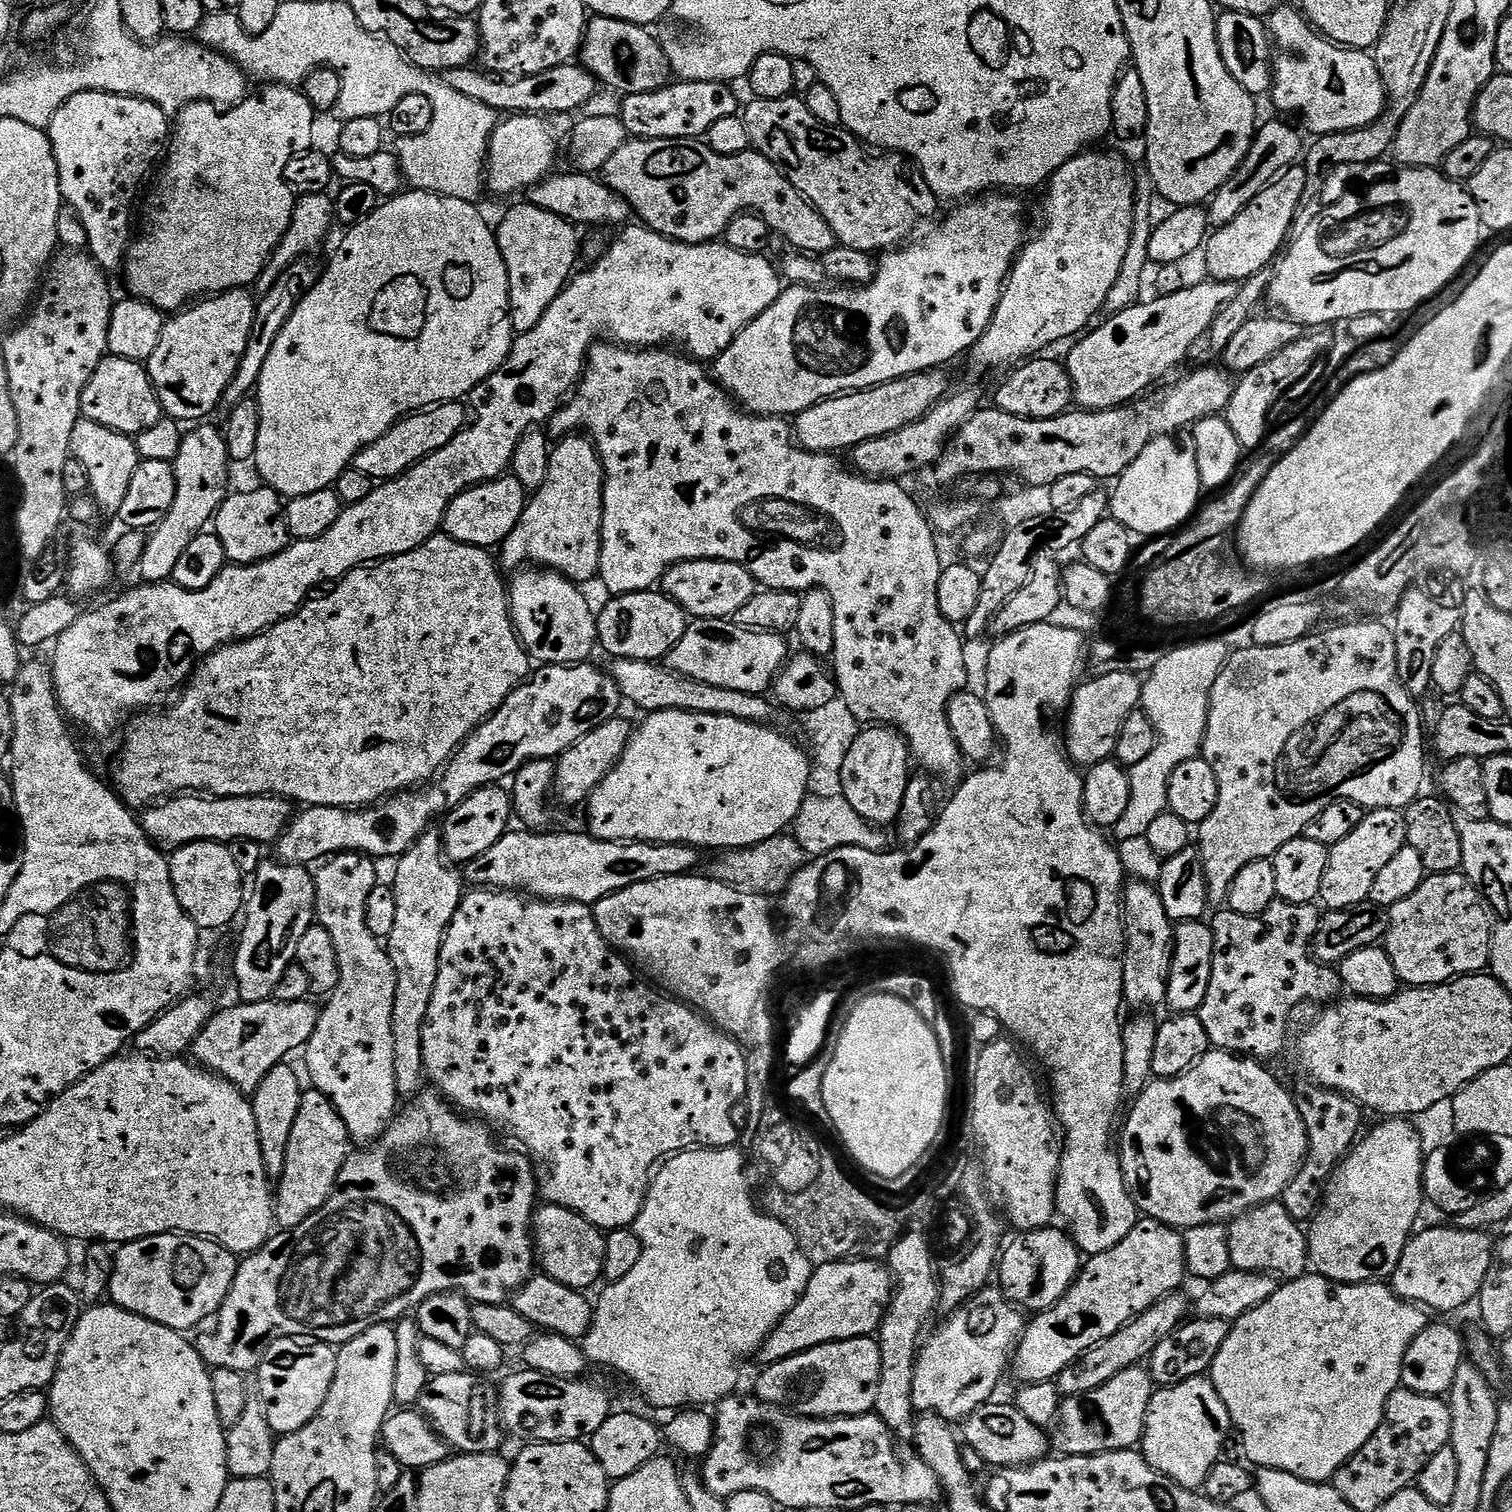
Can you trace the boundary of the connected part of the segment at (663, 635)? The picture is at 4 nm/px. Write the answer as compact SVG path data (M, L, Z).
M660 590L647 592L631 592L625 596L612 596L604 609L599 609L596 618L596 638L601 649L609 652L615 659L634 659L660 662L668 657L670 650L678 646L678 642L686 634L690 617L684 608Z

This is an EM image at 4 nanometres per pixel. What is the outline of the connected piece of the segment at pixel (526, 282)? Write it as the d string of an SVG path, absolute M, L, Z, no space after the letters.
M521 202L501 218L494 231L510 282L508 317L512 320L513 333L529 332L542 322L542 314L546 314L550 302L558 298L577 271L576 259L580 256L580 248L582 252L577 225L558 214L550 214L550 210Z

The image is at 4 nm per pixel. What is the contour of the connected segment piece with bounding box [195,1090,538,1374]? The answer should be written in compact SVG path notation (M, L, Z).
M435 1090L421 1091L420 1095L415 1097L411 1102L399 1109L398 1115L393 1119L392 1123L388 1125L388 1129L384 1131L384 1135L379 1140L375 1141L370 1147L365 1150L356 1150L349 1155L347 1162L342 1166L342 1170L338 1174L338 1182L336 1189L332 1191L332 1197L324 1203L322 1210L318 1210L314 1214L310 1214L310 1218L306 1218L306 1222L299 1224L297 1228L291 1229L288 1241L285 1242L281 1248L275 1248L275 1243L269 1242L264 1247L252 1253L251 1256L243 1257L239 1261L236 1269L236 1277L230 1286L230 1294L226 1294L224 1304L221 1306L218 1315L215 1317L214 1325L216 1329L213 1330L212 1336L204 1336L201 1340L195 1341L196 1351L199 1352L200 1357L204 1359L204 1363L208 1365L209 1369L225 1368L226 1370L234 1370L235 1372L242 1372L245 1374L255 1373L259 1369L260 1364L264 1361L266 1350L279 1340L286 1340L289 1338L307 1338L310 1340L320 1340L324 1344L339 1346L350 1343L354 1338L358 1338L358 1334L366 1334L368 1328L373 1328L375 1324L391 1325L393 1322L399 1321L401 1318L407 1317L409 1313L415 1310L426 1298L430 1298L434 1294L442 1294L443 1292L459 1292L469 1302L478 1304L502 1304L509 1298L515 1297L523 1284L527 1284L534 1275L534 1213L538 1207L538 1176L534 1171L534 1164L527 1155L515 1156L512 1152L503 1152L502 1149L496 1145L497 1137L494 1135L493 1129L489 1125L481 1122L476 1118L469 1118L467 1115L461 1114L457 1109L453 1108L439 1092Z

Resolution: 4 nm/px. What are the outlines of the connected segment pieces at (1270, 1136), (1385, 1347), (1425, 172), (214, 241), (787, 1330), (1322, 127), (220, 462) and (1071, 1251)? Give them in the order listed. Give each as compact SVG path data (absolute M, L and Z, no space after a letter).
M1210 1050L1190 1071L1175 1076L1172 1080L1153 1079L1140 1091L1140 1095L1131 1101L1132 1109L1128 1112L1128 1121L1125 1124L1123 1121L1122 1131L1118 1136L1118 1155L1128 1192L1132 1195L1137 1209L1145 1217L1177 1230L1187 1230L1207 1224L1227 1225L1244 1212L1250 1212L1253 1208L1262 1208L1283 1197L1286 1186L1290 1186L1290 1182L1298 1174L1304 1159L1308 1156L1308 1127L1302 1122L1293 1093L1288 1093L1264 1068L1267 1067L1263 1063L1239 1054Z
M1305 1274L1296 1280L1281 1283L1276 1289L1276 1293L1262 1306L1242 1314L1229 1327L1226 1342L1222 1342L1222 1350L1218 1350L1218 1358L1214 1358L1210 1369L1210 1379L1214 1390L1218 1390L1218 1398L1226 1402L1226 1410L1232 1419L1232 1427L1238 1433L1240 1431L1240 1444L1244 1447L1243 1459L1249 1465L1256 1464L1257 1469L1273 1468L1282 1470L1286 1474L1294 1474L1294 1478L1302 1478L1306 1482L1315 1484L1327 1484L1335 1477L1337 1470L1345 1464L1378 1430L1378 1426L1384 1417L1386 1402L1390 1394L1394 1394L1396 1389L1401 1387L1402 1362L1406 1358L1406 1350L1418 1334L1429 1323L1430 1316L1419 1304L1412 1304L1409 1300L1404 1300L1392 1291L1387 1283L1377 1282L1374 1284L1339 1284L1325 1276L1315 1274Z
M1388 162L1367 165L1361 172L1364 173L1360 176L1360 185L1357 186L1356 192L1348 192L1345 196L1338 197L1333 202L1332 208L1318 213L1300 233L1297 231L1295 233L1295 236L1297 235L1296 241L1294 241L1294 236L1291 243L1287 245L1286 255L1275 265L1272 281L1268 287L1267 303L1269 305L1272 303L1276 307L1273 309L1279 310L1287 319L1295 320L1297 325L1332 326L1328 324L1336 324L1339 320L1347 322L1356 319L1358 316L1382 316L1397 314L1396 312L1412 312L1419 304L1426 303L1431 296L1438 295L1467 266L1468 259L1475 254L1476 247L1480 244L1482 225L1478 214L1478 206L1463 183L1452 180L1449 176L1445 176L1443 171L1436 168L1396 167Z
M268 84L261 88L264 88L261 92L253 91L234 108L221 110L214 104L188 104L182 111L175 113L174 131L171 133L170 143L166 149L166 159L155 177L155 180L157 179L156 189L153 190L152 197L148 200L148 209L144 212L144 220L148 225L145 226L144 233L141 236L139 233L135 237L134 243L129 247L122 269L124 280L128 283L129 290L132 291L129 293L135 299L145 300L147 304L153 304L161 312L172 314L183 309L189 302L199 301L209 294L230 292L233 288L247 289L249 286L255 285L267 266L268 259L272 257L277 246L282 242L297 203L297 197L284 181L286 166L295 156L301 155L313 147L312 131L316 128L318 113L312 107L312 103L305 98L303 91L297 90L295 87L286 84Z
M846 1259L838 1260L835 1264L819 1265L813 1271L810 1282L806 1286L802 1298L794 1306L794 1310L790 1310L790 1314L786 1314L786 1318L782 1318L780 1325L765 1338L758 1353L758 1360L761 1360L761 1365L767 1366L790 1358L799 1352L810 1350L814 1346L832 1344L836 1340L849 1340L859 1336L872 1336L884 1320L893 1291L894 1281L891 1272L873 1259Z
M1279 8L1266 20L1274 45L1270 93L1273 106L1285 112L1280 113L1285 117L1301 116L1316 138L1353 132L1374 123L1386 110L1384 83L1375 59L1367 51L1342 48L1324 39L1293 8Z
M204 422L191 433L185 435L182 450L178 450L178 458L174 462L176 469L176 489L174 490L174 506L170 506L170 514L155 528L144 541L144 553L138 565L140 580L145 584L162 584L171 581L174 566L178 566L178 558L194 538L200 535L213 523L218 509L222 507L230 495L228 488L228 468L230 461L224 433L219 427L211 428L211 423Z
M1049 1226L1013 1235L1013 1240L1011 1237L1000 1253L998 1261L1000 1293L1025 1313L1039 1314L1054 1307L1068 1293L1082 1267L1080 1249L1076 1247L1067 1231L1057 1228Z

